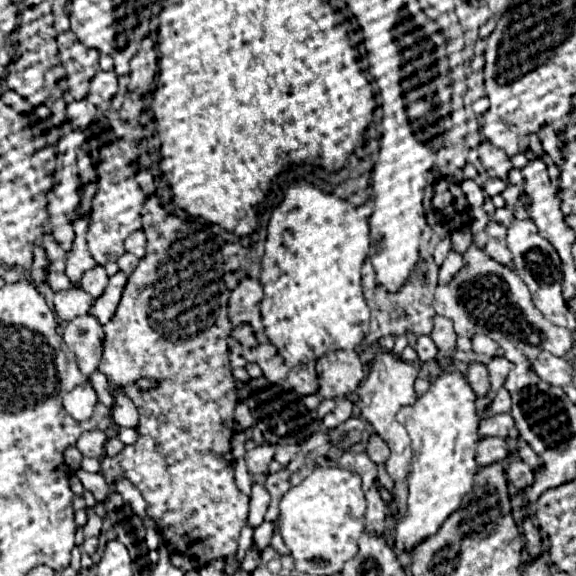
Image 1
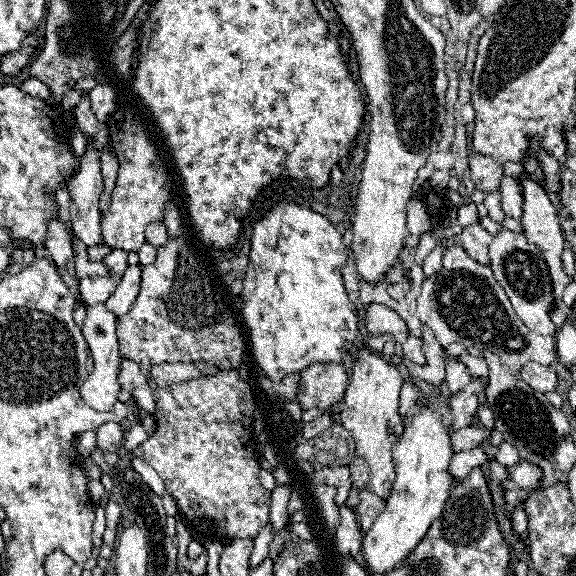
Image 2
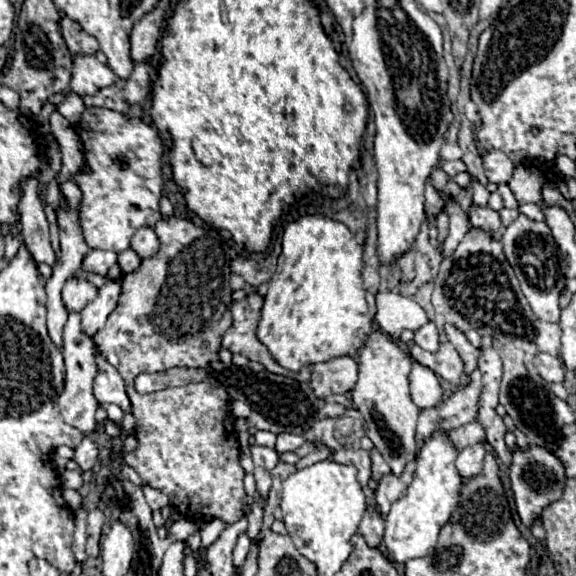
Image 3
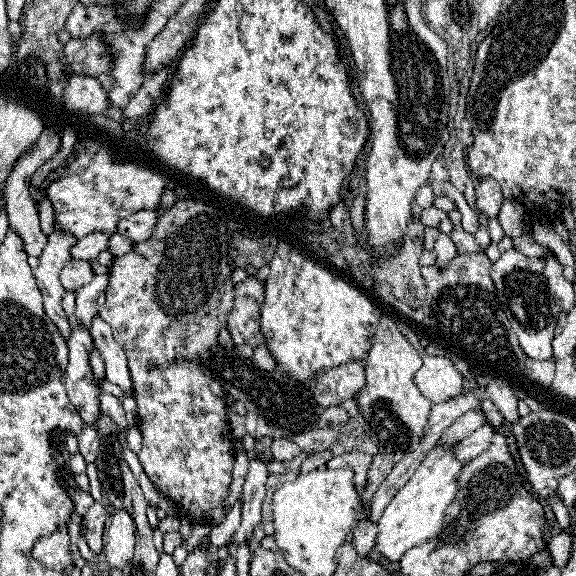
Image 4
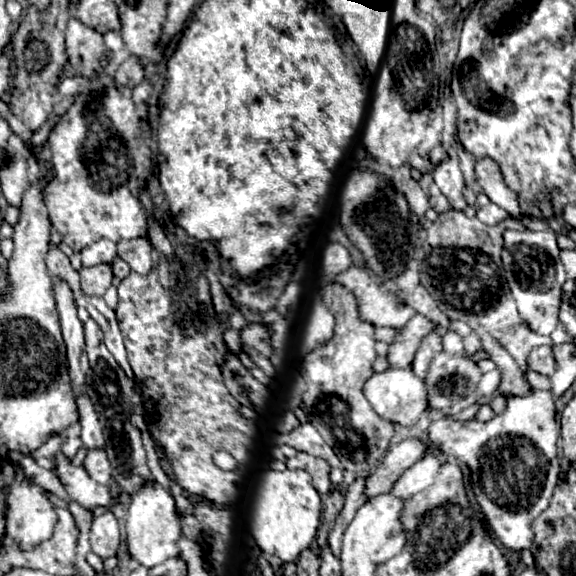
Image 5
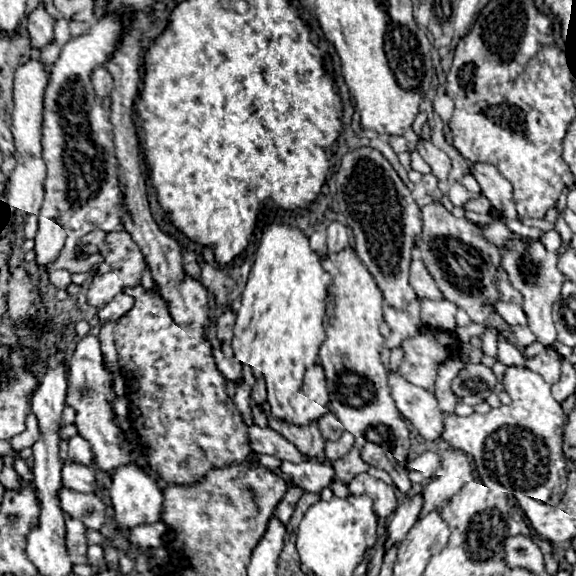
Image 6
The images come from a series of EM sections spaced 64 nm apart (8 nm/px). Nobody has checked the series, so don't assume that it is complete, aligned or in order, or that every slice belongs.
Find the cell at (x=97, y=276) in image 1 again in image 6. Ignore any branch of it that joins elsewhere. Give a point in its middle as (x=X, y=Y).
(x=91, y=244)

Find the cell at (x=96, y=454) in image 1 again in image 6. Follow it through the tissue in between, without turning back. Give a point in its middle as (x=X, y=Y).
(x=77, y=475)

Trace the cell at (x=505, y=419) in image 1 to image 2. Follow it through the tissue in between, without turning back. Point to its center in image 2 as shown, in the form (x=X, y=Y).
(x=471, y=437)

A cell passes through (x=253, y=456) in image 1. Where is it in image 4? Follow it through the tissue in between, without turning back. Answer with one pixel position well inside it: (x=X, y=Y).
(x=254, y=492)

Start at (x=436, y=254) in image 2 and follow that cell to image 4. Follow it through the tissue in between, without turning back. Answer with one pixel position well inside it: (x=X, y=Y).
(x=445, y=251)

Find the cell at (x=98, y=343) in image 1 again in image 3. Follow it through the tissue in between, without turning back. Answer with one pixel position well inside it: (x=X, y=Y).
(x=77, y=403)

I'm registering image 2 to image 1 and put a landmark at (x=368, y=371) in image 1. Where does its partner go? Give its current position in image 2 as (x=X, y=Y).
(x=355, y=378)

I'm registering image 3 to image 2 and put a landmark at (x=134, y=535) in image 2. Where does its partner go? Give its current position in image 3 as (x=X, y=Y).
(x=118, y=540)

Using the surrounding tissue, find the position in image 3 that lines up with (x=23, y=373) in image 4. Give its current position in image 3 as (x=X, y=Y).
(x=17, y=397)

